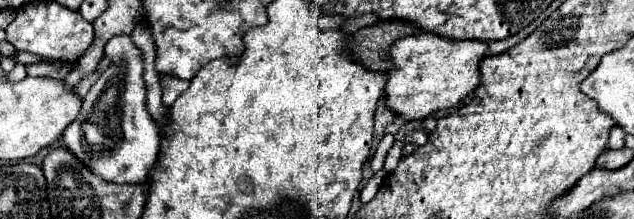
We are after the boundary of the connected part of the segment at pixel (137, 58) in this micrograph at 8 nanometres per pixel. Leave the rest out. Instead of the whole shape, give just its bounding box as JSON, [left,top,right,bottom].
[64,35,160,183]

